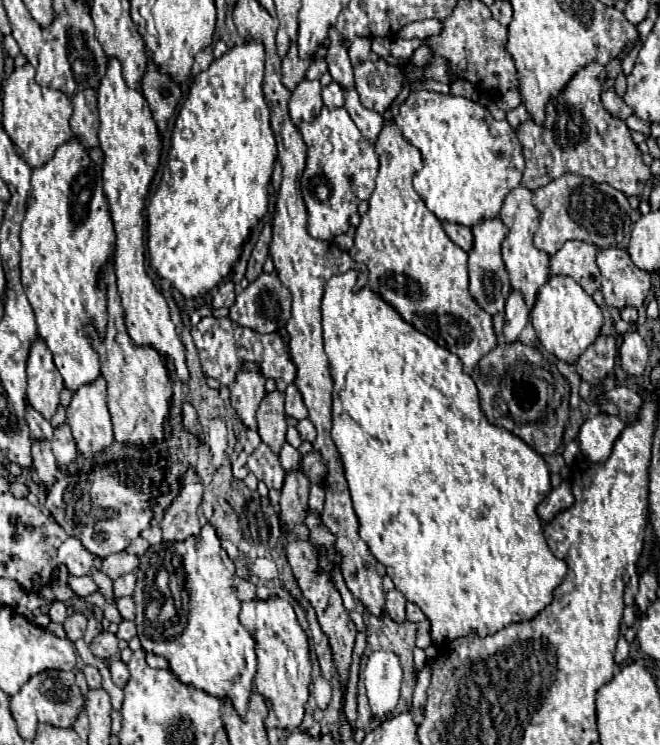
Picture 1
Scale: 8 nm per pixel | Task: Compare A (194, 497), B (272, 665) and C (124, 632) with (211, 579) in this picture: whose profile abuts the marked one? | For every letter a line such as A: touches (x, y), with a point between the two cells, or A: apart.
A: touches (188, 537)
B: touches (254, 643)
C: touches (136, 627)

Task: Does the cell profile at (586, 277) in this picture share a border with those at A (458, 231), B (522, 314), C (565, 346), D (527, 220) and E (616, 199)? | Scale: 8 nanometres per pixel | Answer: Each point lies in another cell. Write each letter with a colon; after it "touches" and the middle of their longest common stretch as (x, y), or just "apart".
A: apart
B: apart
C: touches (574, 280)
D: touches (549, 265)
E: touches (578, 240)

